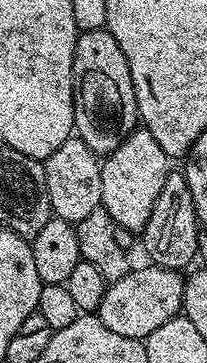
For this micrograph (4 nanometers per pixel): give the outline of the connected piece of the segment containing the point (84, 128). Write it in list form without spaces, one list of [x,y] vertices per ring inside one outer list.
[[[106,29],[79,31],[75,40],[73,73],[75,88],[74,134],[100,157],[112,155],[127,136],[136,130],[139,110],[133,93],[133,81],[129,73],[129,61],[121,53],[121,45]]]

